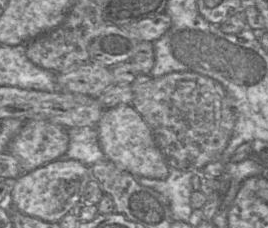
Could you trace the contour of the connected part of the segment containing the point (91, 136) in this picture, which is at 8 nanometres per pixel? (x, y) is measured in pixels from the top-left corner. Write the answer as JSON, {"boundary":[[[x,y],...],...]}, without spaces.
{"boundary":[[[69,127],[67,133],[69,145],[62,158],[78,160],[90,168],[96,162],[106,159],[96,127]]]}

